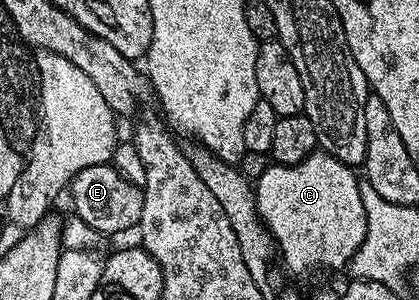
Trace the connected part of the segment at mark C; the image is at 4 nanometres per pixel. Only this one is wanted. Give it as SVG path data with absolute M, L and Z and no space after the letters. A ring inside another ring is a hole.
M315 152L294 166L269 167L255 178L257 211L271 236L277 241L280 261L290 275L301 274L304 270L317 270L320 266L330 266L337 270L348 267L349 259L355 256L367 234L367 216L363 208L361 182L355 175L354 167L341 162L335 156Z

